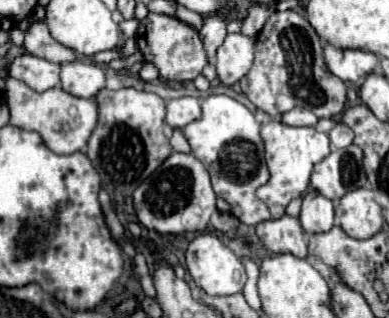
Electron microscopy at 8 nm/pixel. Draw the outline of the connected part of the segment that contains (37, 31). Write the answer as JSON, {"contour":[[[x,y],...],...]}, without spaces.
{"contour":[[[37,19],[31,21],[25,31],[25,51],[31,55],[37,55],[37,57],[43,57],[47,61],[59,63],[59,65],[79,59],[79,55],[73,49],[53,41],[47,25]]]}

